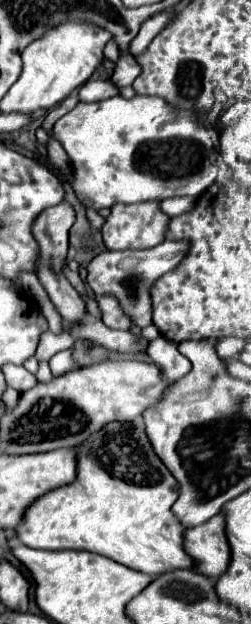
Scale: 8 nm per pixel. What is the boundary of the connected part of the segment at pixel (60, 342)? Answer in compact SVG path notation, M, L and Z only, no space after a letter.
M45 332L41 336L41 344L37 348L35 358L38 361L49 361L49 358L61 350L67 350L73 346L73 338L69 334L53 334L53 332Z

